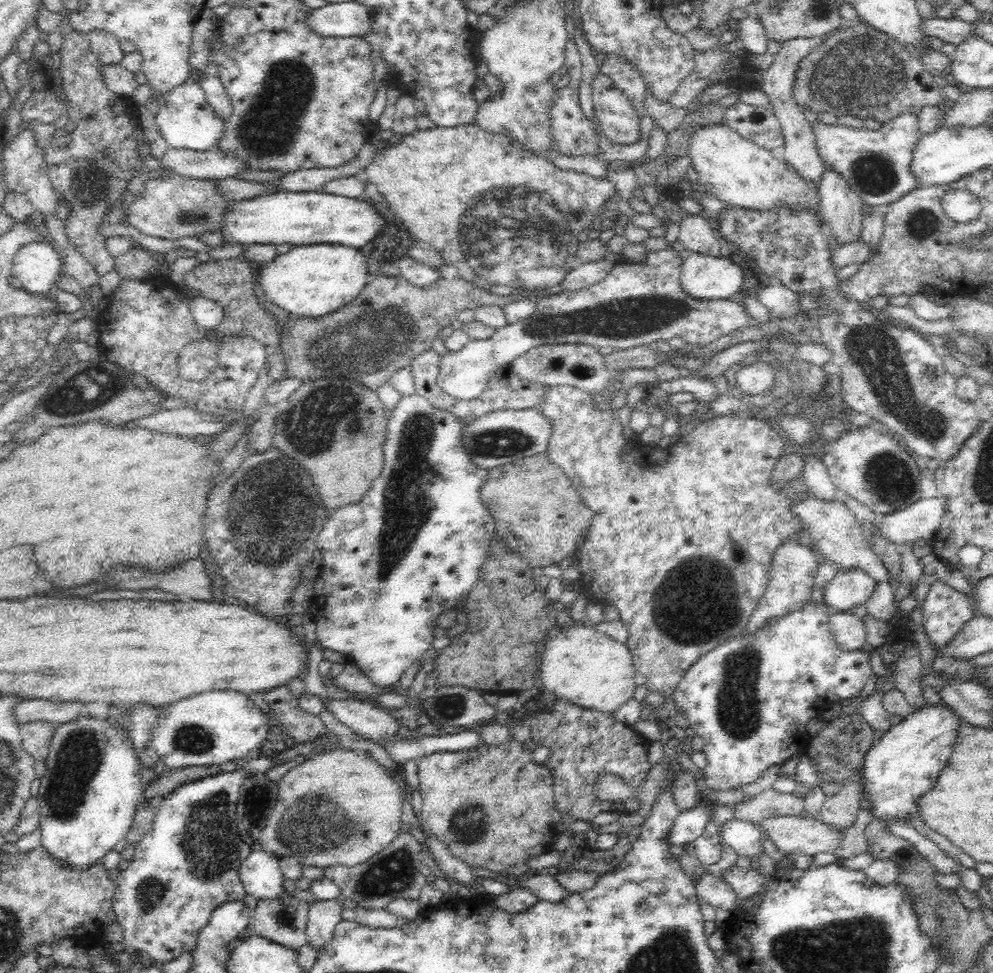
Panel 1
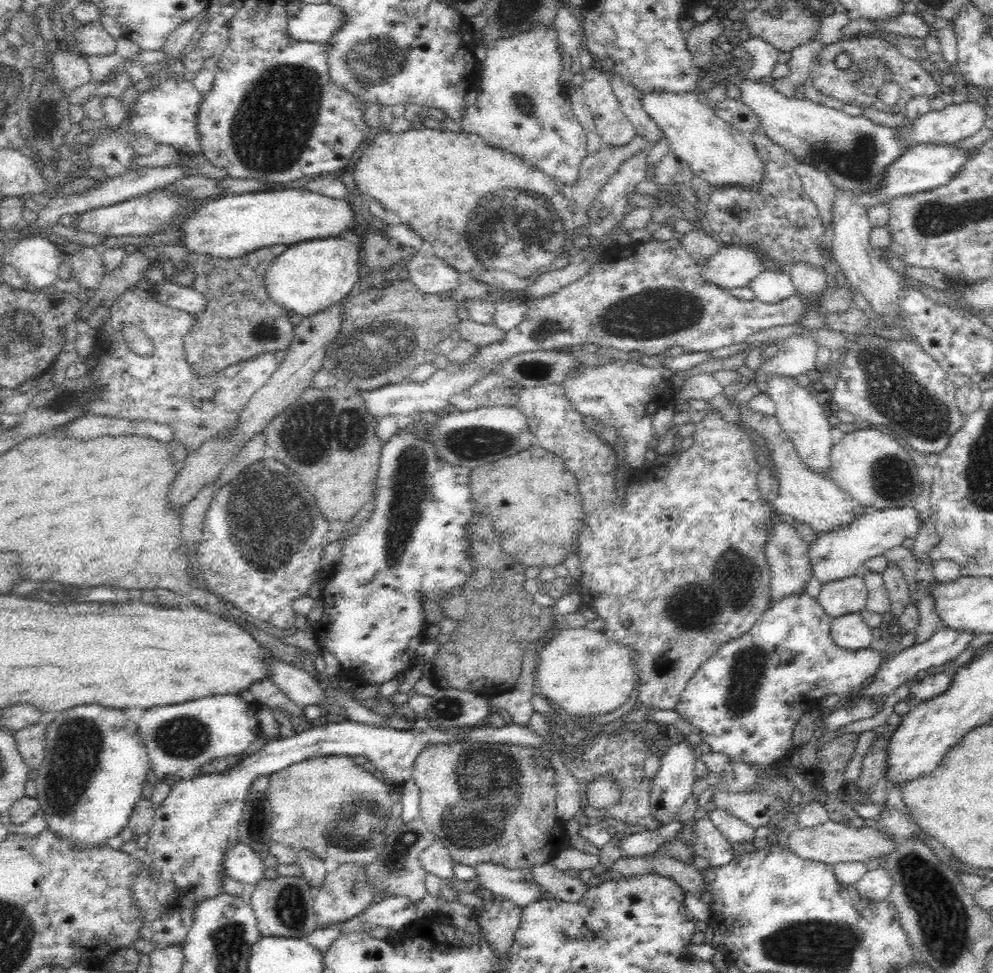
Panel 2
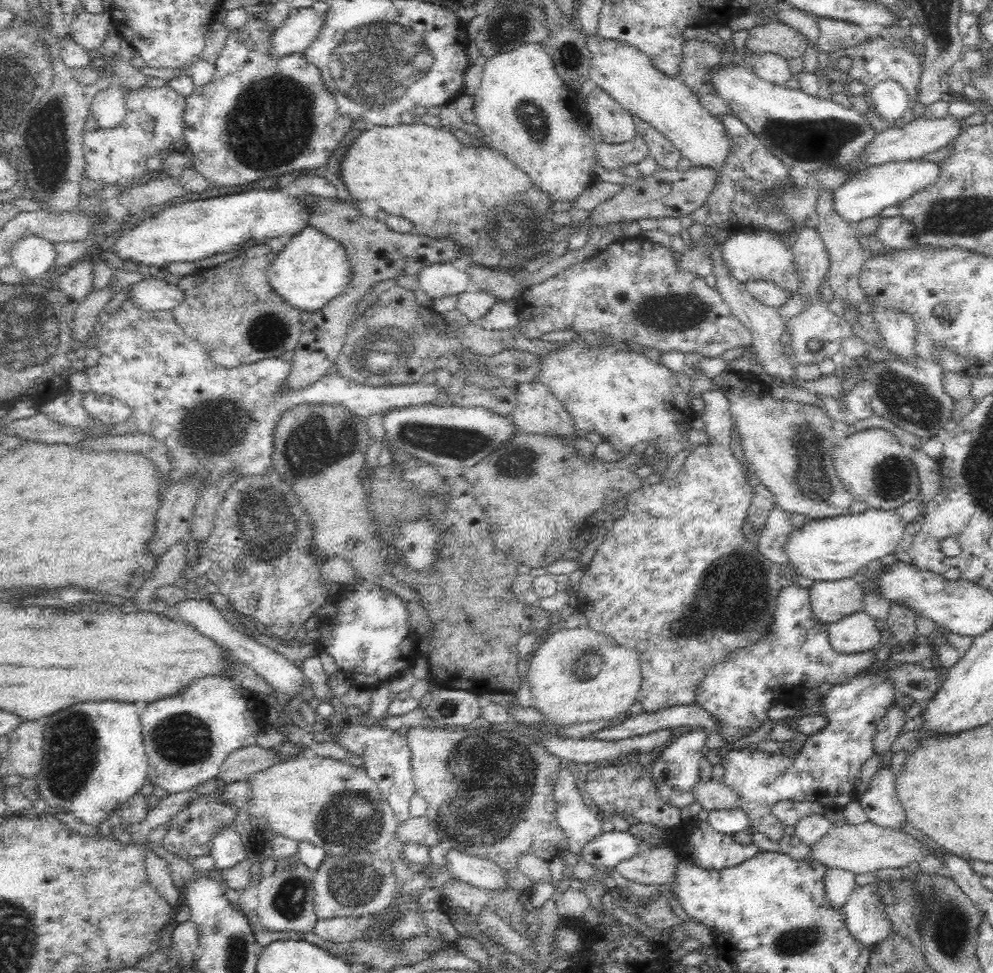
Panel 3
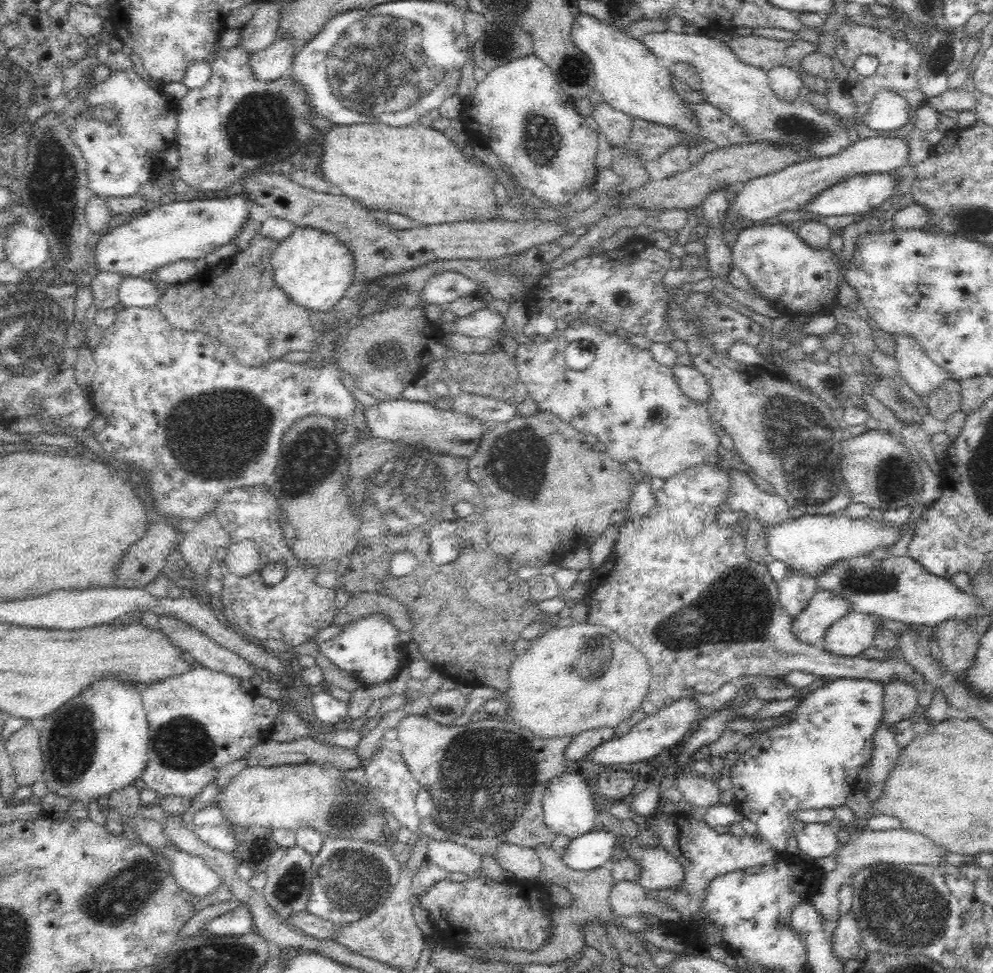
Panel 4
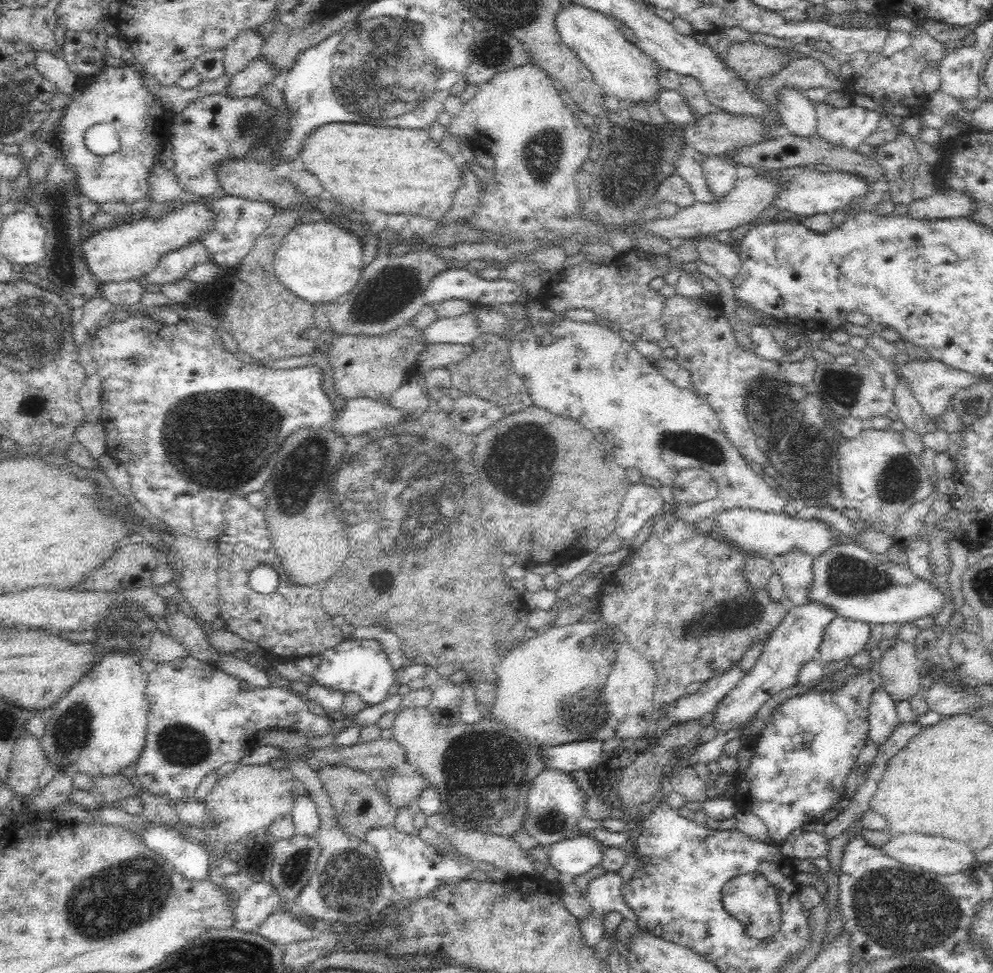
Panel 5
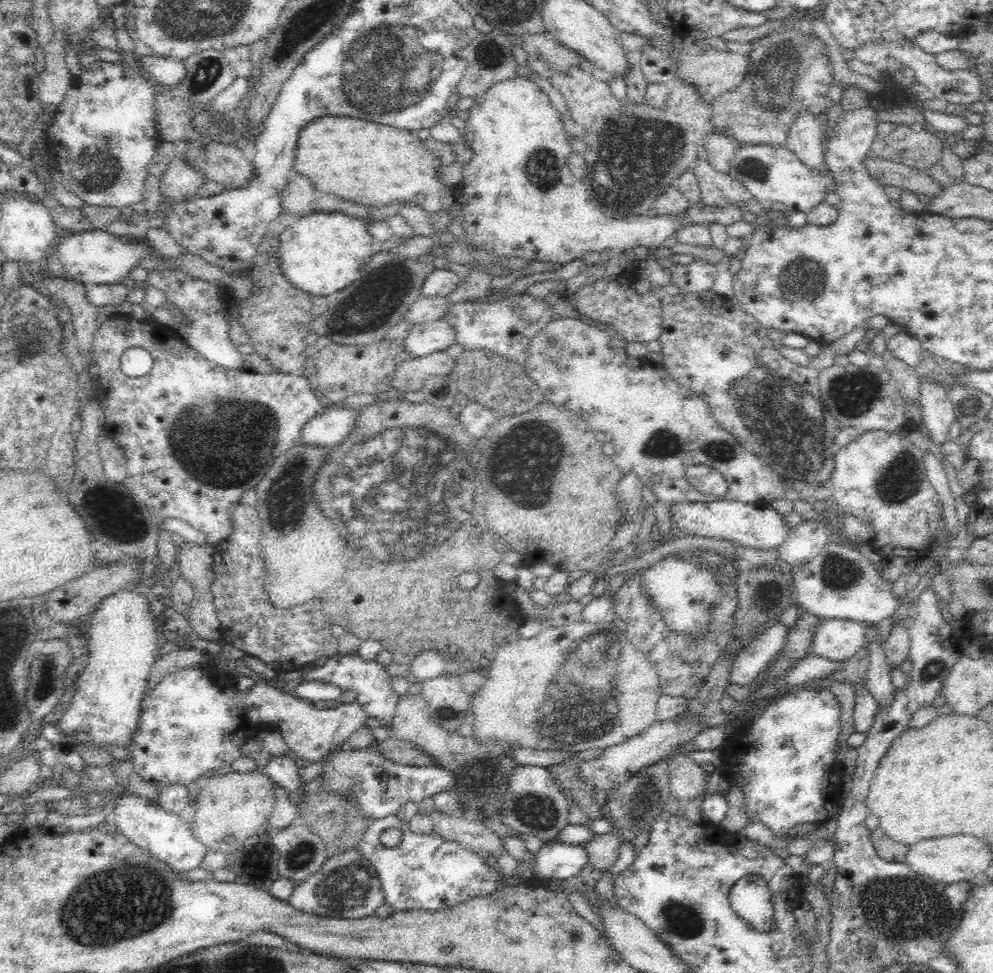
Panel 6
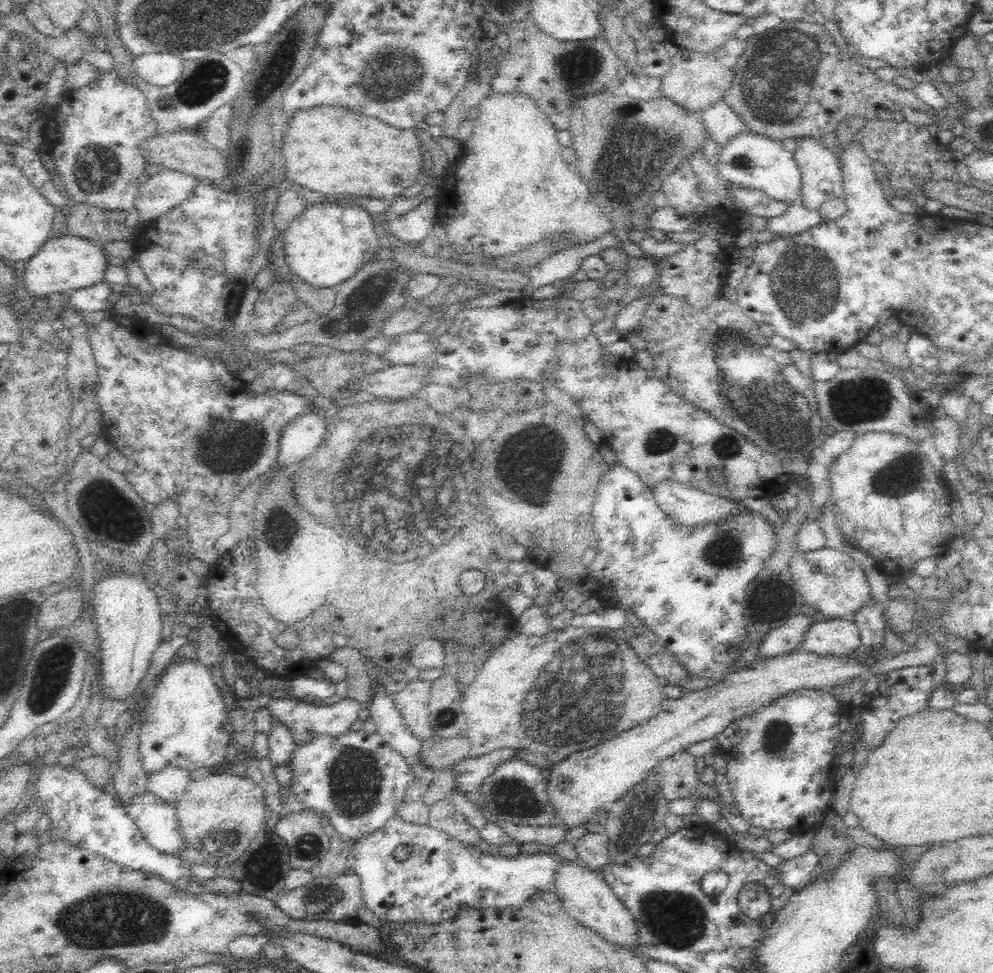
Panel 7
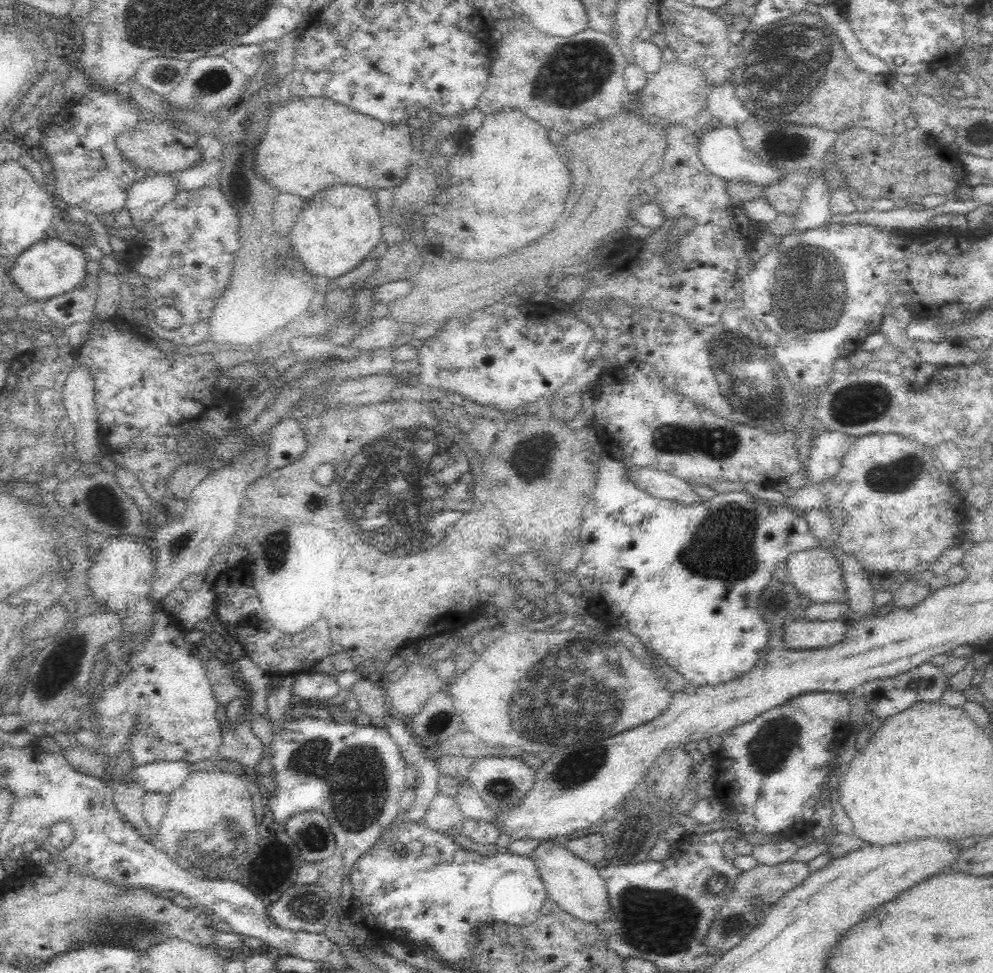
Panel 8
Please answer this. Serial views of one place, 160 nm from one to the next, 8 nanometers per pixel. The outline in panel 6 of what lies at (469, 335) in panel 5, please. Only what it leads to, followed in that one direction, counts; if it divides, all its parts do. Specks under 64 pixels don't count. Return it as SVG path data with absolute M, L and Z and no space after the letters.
M443 318L426 321L409 329L402 340L404 351L411 359L424 358L433 352L445 351L454 344L454 327Z

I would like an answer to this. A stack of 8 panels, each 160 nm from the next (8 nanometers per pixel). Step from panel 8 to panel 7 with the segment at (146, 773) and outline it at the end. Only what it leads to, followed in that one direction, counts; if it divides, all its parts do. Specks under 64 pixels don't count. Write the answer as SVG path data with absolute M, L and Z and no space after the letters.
M166 766L158 772L147 774L148 793L164 799L174 805L184 794L188 783L192 780L191 771L179 766Z

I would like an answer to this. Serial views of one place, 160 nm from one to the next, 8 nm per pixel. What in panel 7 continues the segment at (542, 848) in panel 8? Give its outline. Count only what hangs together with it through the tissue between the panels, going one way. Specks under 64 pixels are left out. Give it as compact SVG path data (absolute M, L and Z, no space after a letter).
M561 859L558 868L554 872L554 882L552 890L562 901L566 912L580 924L594 929L602 938L616 945L624 946L627 949L634 949L636 946L636 925L634 917L630 916L630 911L626 909L624 903L613 893L610 885L599 874L582 864L578 859Z

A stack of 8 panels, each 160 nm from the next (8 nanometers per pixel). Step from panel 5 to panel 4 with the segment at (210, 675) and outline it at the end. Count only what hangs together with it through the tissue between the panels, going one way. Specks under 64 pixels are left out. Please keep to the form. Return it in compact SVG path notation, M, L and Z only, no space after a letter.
M193 660L190 670L162 678L142 692L142 701L149 722L148 762L141 778L146 788L157 792L159 798L173 796L195 797L202 788L216 778L216 773L227 764L244 757L247 752L270 734L276 714L295 710L295 702L283 696L280 701L244 692L241 680L232 674L210 670Z

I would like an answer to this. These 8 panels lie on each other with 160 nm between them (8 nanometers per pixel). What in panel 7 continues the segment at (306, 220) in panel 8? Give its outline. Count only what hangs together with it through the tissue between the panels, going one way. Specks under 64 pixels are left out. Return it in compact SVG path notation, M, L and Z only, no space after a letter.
M326 200L326 206L320 202L307 208L282 232L283 250L290 272L318 289L331 288L348 280L364 265L374 263L374 252L380 241L377 220L356 202L348 206L328 206Z

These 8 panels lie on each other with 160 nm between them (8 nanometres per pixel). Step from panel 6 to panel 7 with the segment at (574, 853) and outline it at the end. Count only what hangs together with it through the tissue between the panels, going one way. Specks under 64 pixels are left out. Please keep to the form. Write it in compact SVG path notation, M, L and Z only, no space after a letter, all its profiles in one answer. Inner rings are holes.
M394 816L374 834L366 836L350 849L346 870L360 881L362 903L378 919L391 924L436 925L453 921L461 909L523 909L534 895L551 889L554 872L561 858L552 854L519 853L516 856L490 855L478 848L464 845L444 832L427 824L408 823ZM399 845L412 845L412 853L405 861L398 861L392 854Z

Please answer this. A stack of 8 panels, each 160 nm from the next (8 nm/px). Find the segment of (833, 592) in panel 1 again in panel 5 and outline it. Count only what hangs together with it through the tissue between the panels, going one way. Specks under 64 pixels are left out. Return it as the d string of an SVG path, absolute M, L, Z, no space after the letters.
M809 601L798 606L789 606L783 622L768 636L767 643L748 674L741 678L734 690L730 692L716 708L714 728L726 732L738 728L754 717L760 706L772 696L795 686L796 677L803 664L817 658L822 635L826 626L836 617L834 610L818 602Z

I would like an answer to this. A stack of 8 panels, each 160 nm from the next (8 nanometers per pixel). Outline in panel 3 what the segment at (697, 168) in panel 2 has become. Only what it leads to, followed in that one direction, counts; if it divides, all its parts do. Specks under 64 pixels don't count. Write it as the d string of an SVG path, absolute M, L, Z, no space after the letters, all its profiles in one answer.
M586 34L584 41L586 41L592 59L589 80L608 94L610 99L618 102L623 110L660 132L682 154L682 158L690 160L691 166L709 166L718 169L722 167L730 151L731 141L725 134L722 123L699 104L698 94L689 90L678 78L663 74L662 71L654 67L654 63L642 50L630 46L630 43L624 42L624 40L602 38L597 34Z

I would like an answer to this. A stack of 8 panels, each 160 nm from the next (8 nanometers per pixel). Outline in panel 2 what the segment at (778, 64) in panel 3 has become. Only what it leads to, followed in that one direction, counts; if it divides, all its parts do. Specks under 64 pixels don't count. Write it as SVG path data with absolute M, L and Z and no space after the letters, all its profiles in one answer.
M744 35L744 55L752 61L752 69L743 79L760 81L770 77L778 63L778 49L761 38Z

